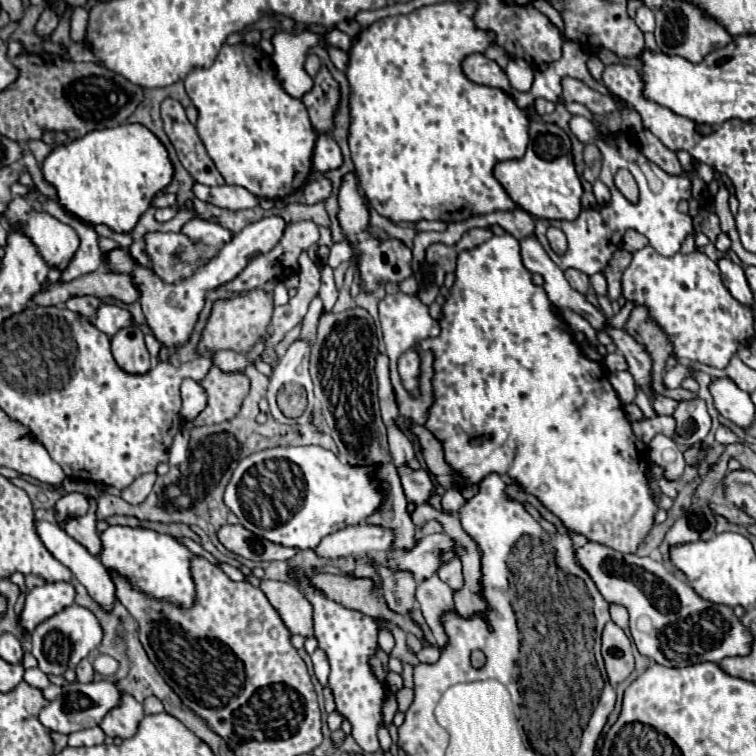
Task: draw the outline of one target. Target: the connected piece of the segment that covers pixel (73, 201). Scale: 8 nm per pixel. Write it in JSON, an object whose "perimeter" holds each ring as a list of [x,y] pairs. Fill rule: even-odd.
{"perimeter":[[[118,125],[90,131],[70,145],[60,145],[42,163],[44,179],[54,185],[60,205],[86,225],[106,225],[116,233],[136,227],[152,197],[172,181],[172,163],[164,145],[142,125]]]}

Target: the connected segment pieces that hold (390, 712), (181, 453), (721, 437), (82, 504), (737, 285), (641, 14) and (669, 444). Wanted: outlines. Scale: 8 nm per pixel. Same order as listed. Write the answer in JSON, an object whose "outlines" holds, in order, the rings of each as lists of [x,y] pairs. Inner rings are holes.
{"outlines":[[[[390,693],[390,699],[386,699],[386,707],[384,707],[384,725],[386,725],[386,727],[392,725],[392,719],[394,719],[396,711],[398,711],[396,699],[394,699],[394,693]]],[[[182,427],[182,429],[174,437],[172,446],[169,449],[168,464],[170,466],[180,465],[186,462],[186,459],[188,459],[188,451],[190,451],[189,440],[189,431],[185,427]]],[[[718,427],[718,431],[716,431],[716,441],[720,443],[720,445],[732,445],[732,443],[742,443],[730,429],[726,429],[726,427]]],[[[66,493],[54,505],[54,523],[62,527],[66,521],[86,515],[86,511],[88,511],[88,501],[82,493]]],[[[722,257],[718,259],[718,267],[722,271],[722,279],[724,279],[724,285],[728,287],[728,291],[734,295],[734,299],[738,299],[740,303],[750,303],[752,299],[752,291],[746,283],[746,277],[744,277],[744,269],[740,265],[736,265],[732,259],[728,257]]],[[[640,7],[636,11],[636,25],[640,27],[642,33],[648,33],[648,31],[654,31],[654,13],[648,9],[648,7]]],[[[656,435],[648,444],[649,458],[664,467],[664,475],[668,479],[680,479],[684,471],[684,455],[678,451],[678,445],[666,437],[666,435]]]]}

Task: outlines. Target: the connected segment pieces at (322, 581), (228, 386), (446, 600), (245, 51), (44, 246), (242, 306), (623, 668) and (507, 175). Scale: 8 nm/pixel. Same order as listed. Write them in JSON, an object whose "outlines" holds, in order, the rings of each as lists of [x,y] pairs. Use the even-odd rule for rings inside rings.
{"outlines":[[[[318,573],[318,575],[314,575],[314,585],[318,589],[322,589],[324,595],[334,599],[336,603],[362,611],[366,615],[382,617],[382,619],[390,621],[390,625],[398,625],[400,629],[414,633],[424,643],[422,627],[410,615],[400,615],[400,613],[394,613],[392,609],[388,609],[386,601],[380,599],[380,589],[376,589],[376,583],[370,577],[354,577],[350,573],[346,573],[346,575]]],[[[216,367],[210,369],[200,385],[208,391],[208,407],[194,419],[188,421],[188,429],[194,425],[214,425],[228,421],[240,413],[242,399],[248,393],[248,379],[244,373],[222,373]]],[[[432,575],[430,579],[422,581],[416,591],[416,599],[420,603],[424,619],[430,625],[440,649],[446,645],[446,633],[442,631],[440,615],[442,615],[442,611],[454,611],[452,593],[454,591],[438,575]]],[[[238,43],[236,47],[222,45],[212,67],[192,69],[186,75],[184,85],[188,97],[198,109],[198,135],[228,185],[240,185],[256,197],[268,199],[280,199],[304,185],[308,173],[312,171],[316,135],[310,127],[304,103],[282,89],[270,57],[264,55],[262,49],[246,43]]],[[[12,197],[8,201],[8,207],[2,213],[2,217],[8,223],[10,231],[20,231],[22,235],[26,235],[36,245],[38,255],[44,259],[44,263],[48,267],[56,267],[58,271],[64,271],[70,265],[70,261],[74,259],[74,255],[80,247],[80,237],[70,225],[66,225],[66,223],[58,221],[56,217],[52,217],[50,213],[34,207],[26,197]]],[[[262,289],[246,291],[240,297],[226,299],[222,303],[214,303],[212,315],[208,319],[208,325],[204,329],[202,341],[200,341],[200,353],[212,355],[218,349],[232,349],[232,351],[248,351],[266,331],[272,317],[272,301]]],[[[608,621],[606,627],[604,627],[602,657],[604,657],[606,673],[608,673],[612,687],[622,683],[634,669],[632,643],[626,637],[626,633],[614,621]]],[[[532,121],[530,123],[530,147],[522,159],[500,161],[494,167],[494,177],[502,183],[508,197],[526,213],[538,219],[566,219],[572,221],[580,213],[582,185],[574,171],[570,137],[556,125]]]]}

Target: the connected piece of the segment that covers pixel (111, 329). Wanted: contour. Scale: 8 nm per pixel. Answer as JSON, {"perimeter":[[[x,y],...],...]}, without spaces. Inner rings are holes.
{"perimeter":[[[100,305],[98,317],[94,319],[94,327],[106,333],[108,337],[114,337],[122,327],[132,325],[132,317],[126,309],[118,305]]]}

